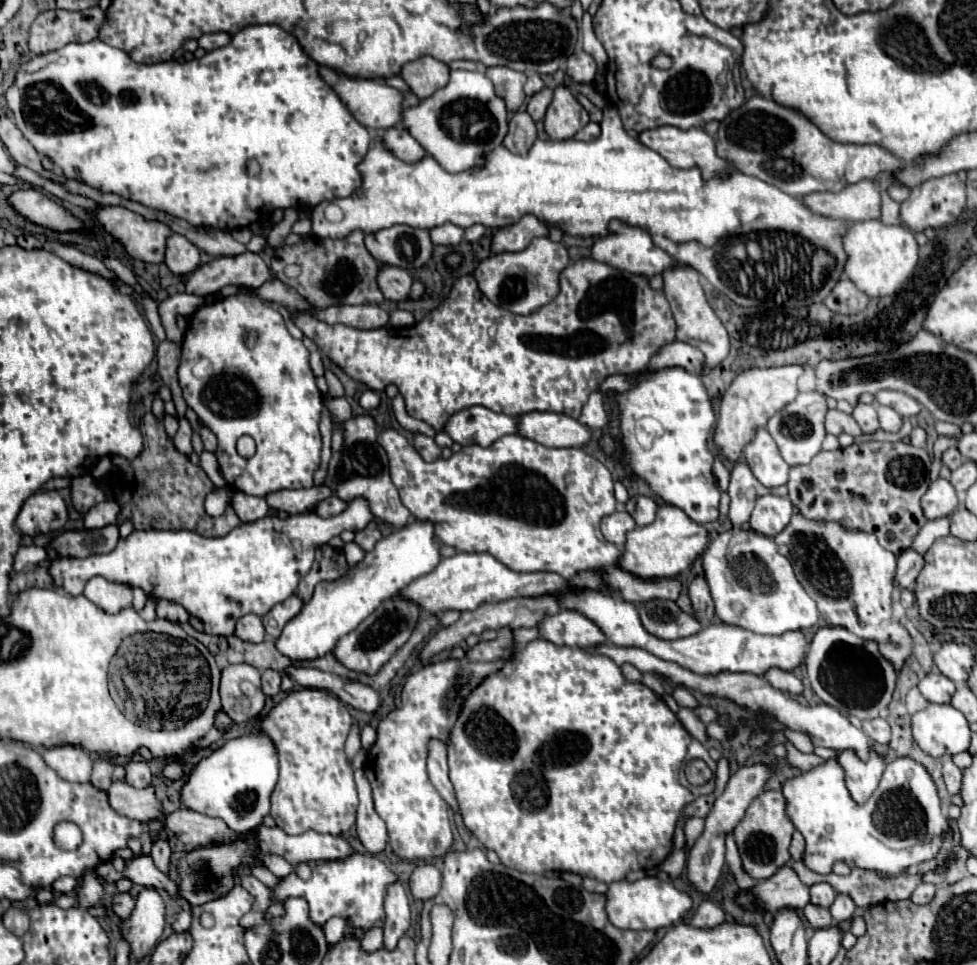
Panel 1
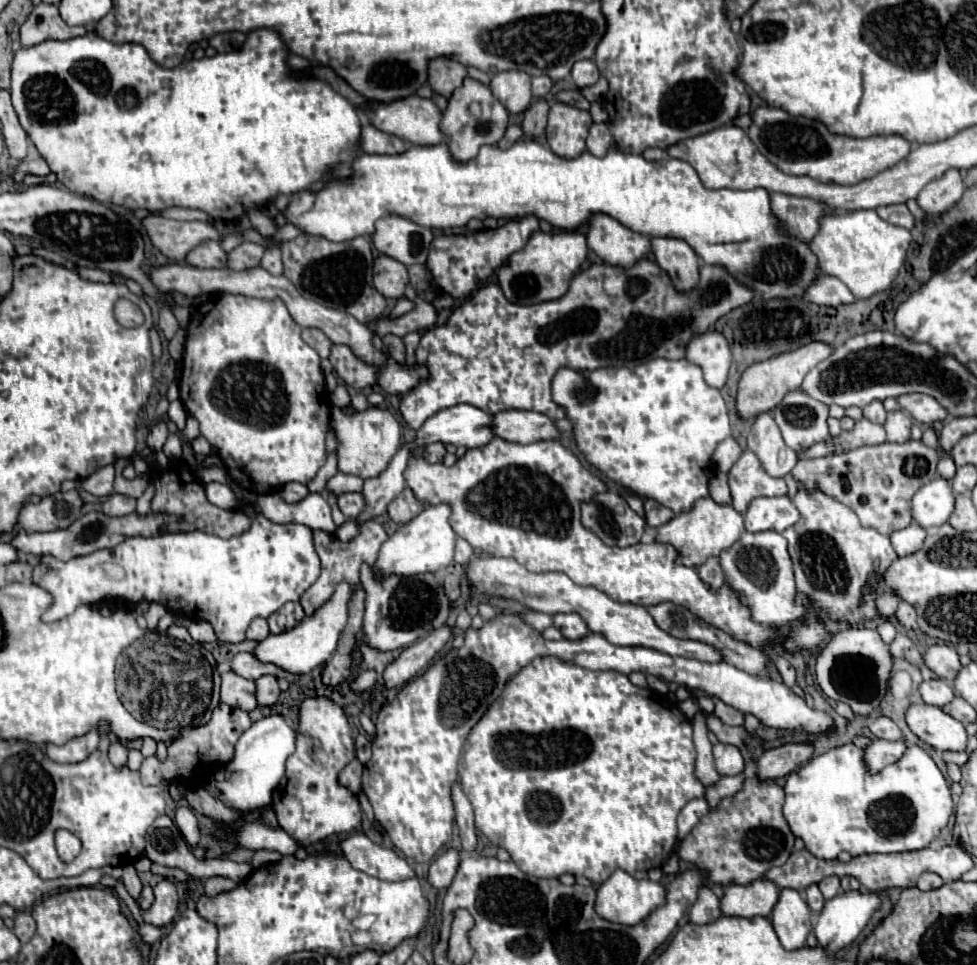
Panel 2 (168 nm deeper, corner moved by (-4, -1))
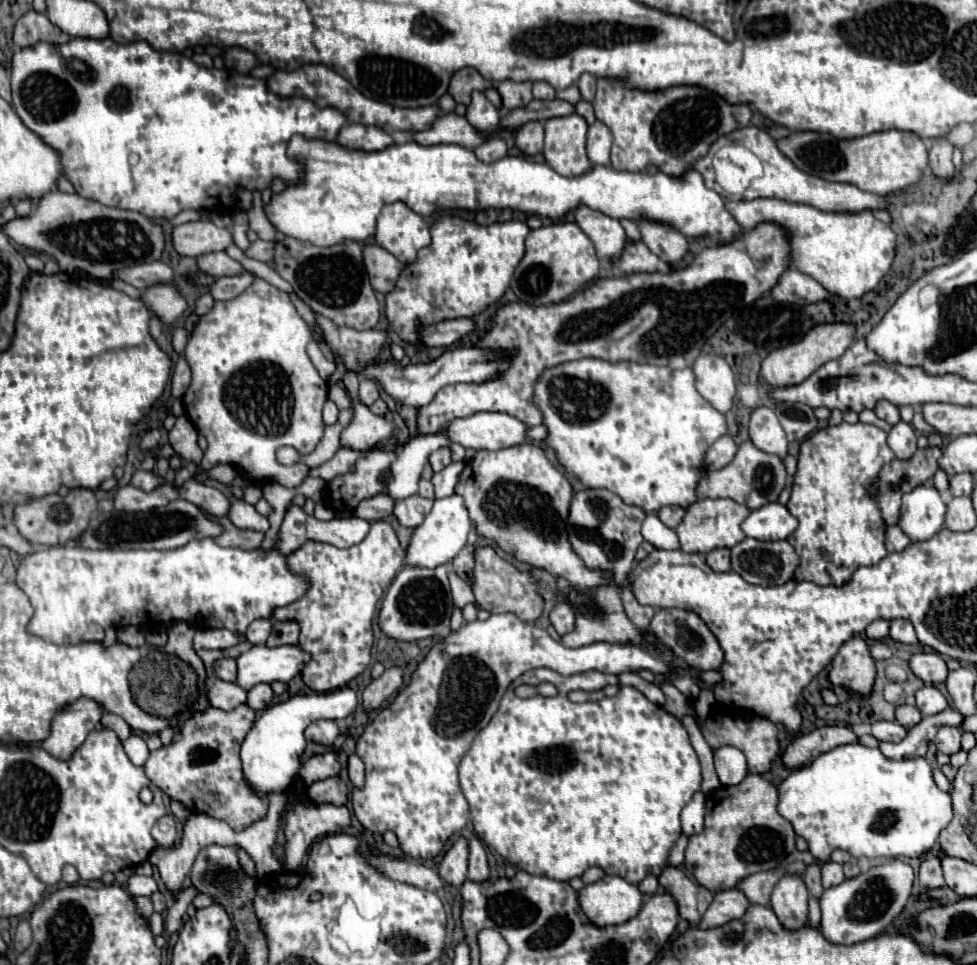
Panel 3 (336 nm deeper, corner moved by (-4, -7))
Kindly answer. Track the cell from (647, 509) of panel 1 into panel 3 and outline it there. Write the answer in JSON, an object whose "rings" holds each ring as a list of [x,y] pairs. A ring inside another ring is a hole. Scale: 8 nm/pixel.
{"rings":[[[664,506],[664,508],[658,510],[658,518],[668,528],[676,528],[680,524],[682,516],[684,516],[684,510],[680,506]]]}

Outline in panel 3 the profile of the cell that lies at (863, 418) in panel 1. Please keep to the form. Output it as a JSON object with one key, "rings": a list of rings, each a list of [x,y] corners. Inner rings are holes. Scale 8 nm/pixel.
{"rings":[[[886,400],[878,402],[878,404],[876,404],[876,408],[874,408],[874,412],[876,412],[876,416],[878,416],[880,420],[888,422],[890,426],[894,426],[896,422],[900,422],[900,412],[898,412],[898,406],[894,406],[894,404],[886,402]]]}

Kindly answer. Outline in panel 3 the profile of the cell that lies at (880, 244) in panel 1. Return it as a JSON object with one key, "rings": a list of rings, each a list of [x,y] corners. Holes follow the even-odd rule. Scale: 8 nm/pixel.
{"rings":[[[738,200],[726,202],[726,210],[734,220],[750,230],[760,222],[778,222],[790,234],[792,260],[802,274],[818,280],[828,292],[842,296],[846,300],[860,298],[866,292],[874,290],[880,280],[888,274],[894,254],[896,254],[896,236],[894,230],[880,222],[872,212],[860,214],[828,214],[820,212],[814,206],[790,204],[784,200]]]}

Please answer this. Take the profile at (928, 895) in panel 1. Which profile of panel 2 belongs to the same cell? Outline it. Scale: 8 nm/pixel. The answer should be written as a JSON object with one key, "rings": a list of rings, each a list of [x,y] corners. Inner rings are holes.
{"rings":[[[922,872],[920,878],[918,878],[918,888],[920,890],[934,890],[934,888],[940,888],[944,882],[938,874],[934,872]]]}

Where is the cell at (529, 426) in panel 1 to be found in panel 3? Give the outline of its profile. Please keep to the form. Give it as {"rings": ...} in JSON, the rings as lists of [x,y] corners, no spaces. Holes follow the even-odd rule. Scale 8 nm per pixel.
{"rings":[[[478,412],[448,424],[448,438],[472,450],[500,450],[524,444],[528,426],[514,416],[498,412]]]}

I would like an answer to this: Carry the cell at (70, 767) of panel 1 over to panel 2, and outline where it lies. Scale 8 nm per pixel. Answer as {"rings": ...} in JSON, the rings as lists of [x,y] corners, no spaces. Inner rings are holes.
{"rings":[[[90,730],[84,736],[68,740],[62,746],[48,744],[46,746],[46,756],[52,758],[54,762],[60,762],[60,764],[72,764],[72,762],[82,762],[96,748],[98,748],[98,732]]]}

